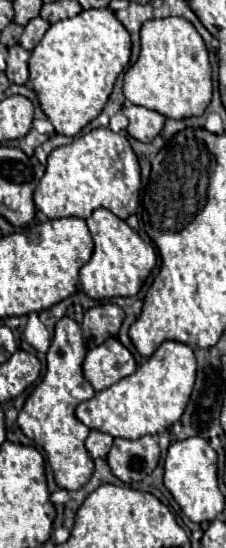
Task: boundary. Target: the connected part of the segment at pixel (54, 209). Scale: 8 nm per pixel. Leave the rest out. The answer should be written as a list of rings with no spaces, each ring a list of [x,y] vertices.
[[[95,128],[67,146],[55,148],[47,158],[47,170],[35,188],[35,206],[49,218],[89,218],[93,210],[107,208],[127,220],[139,204],[139,164],[125,134]]]

